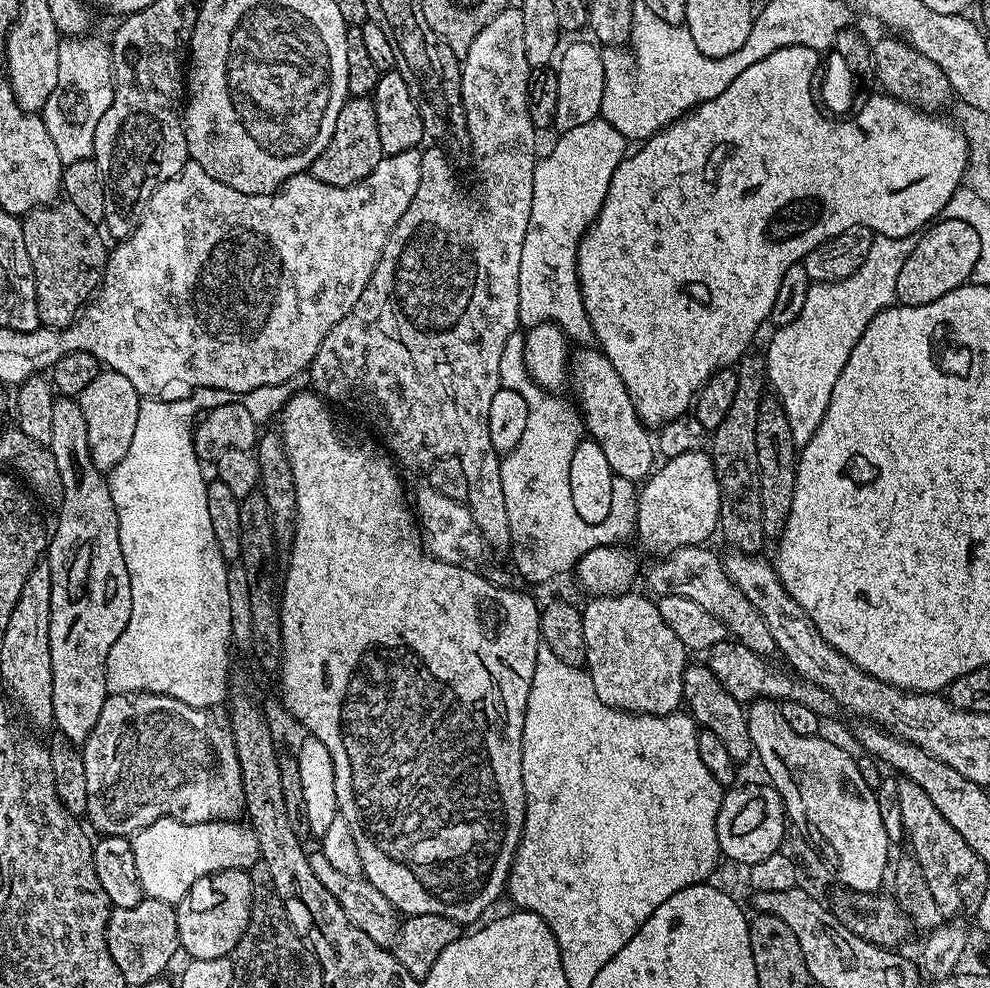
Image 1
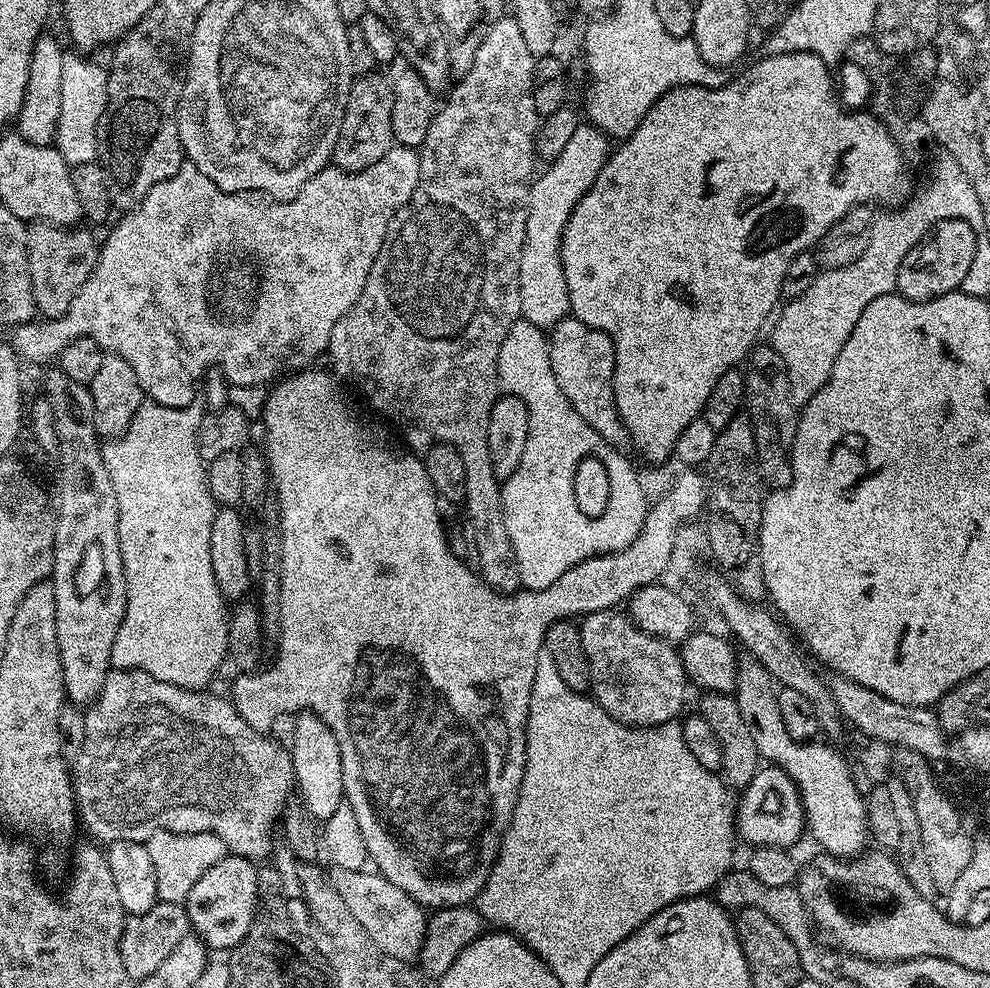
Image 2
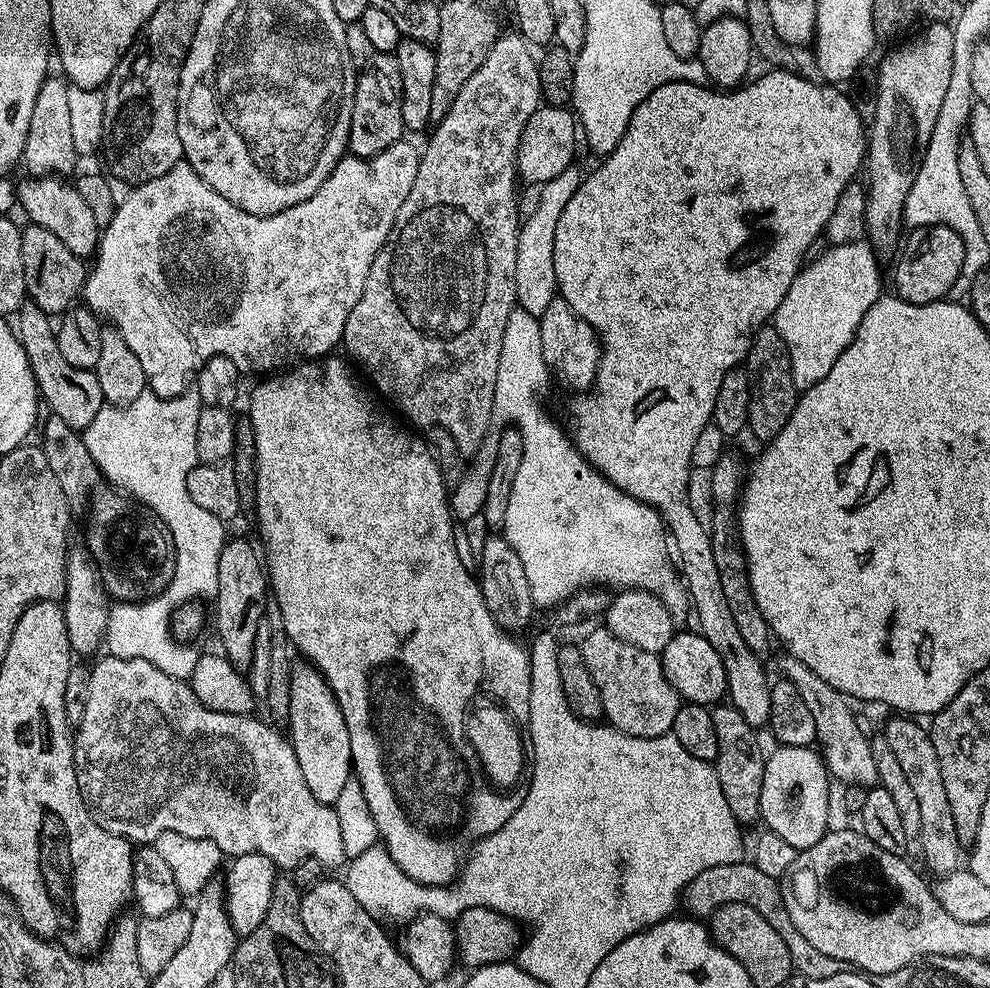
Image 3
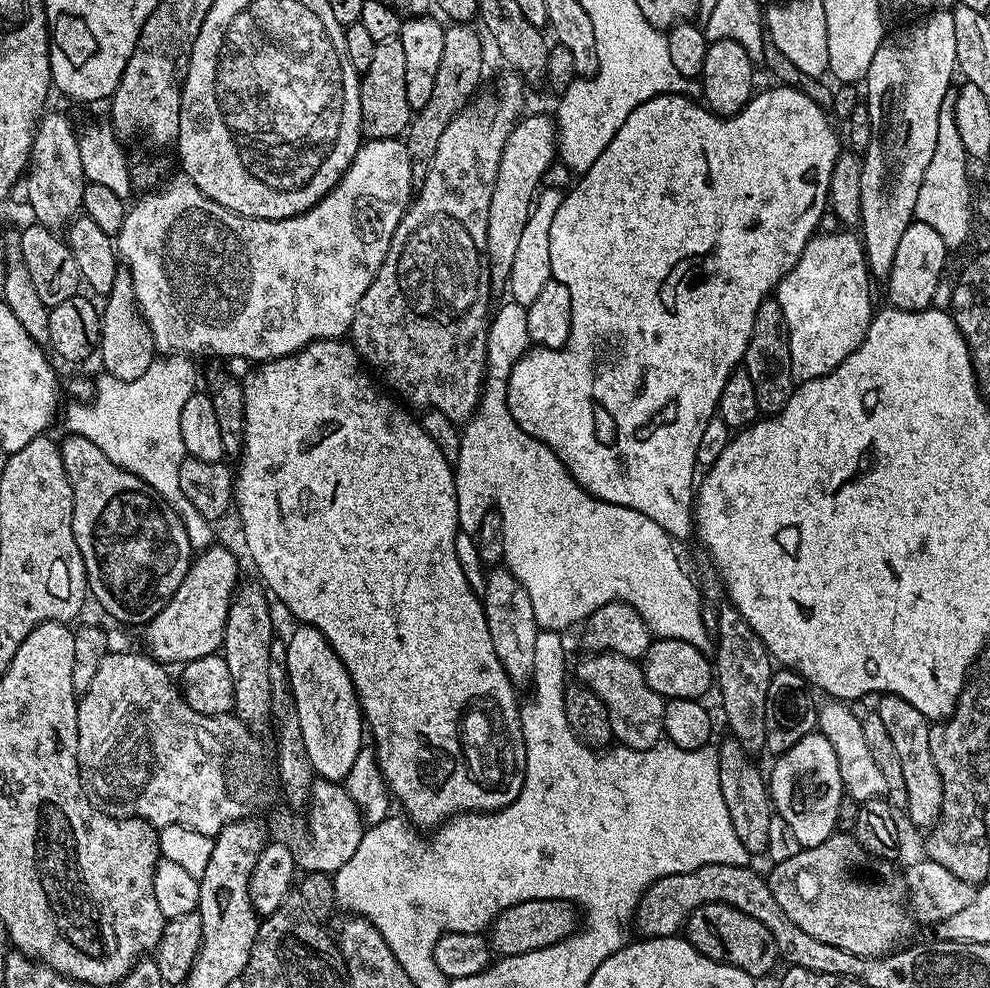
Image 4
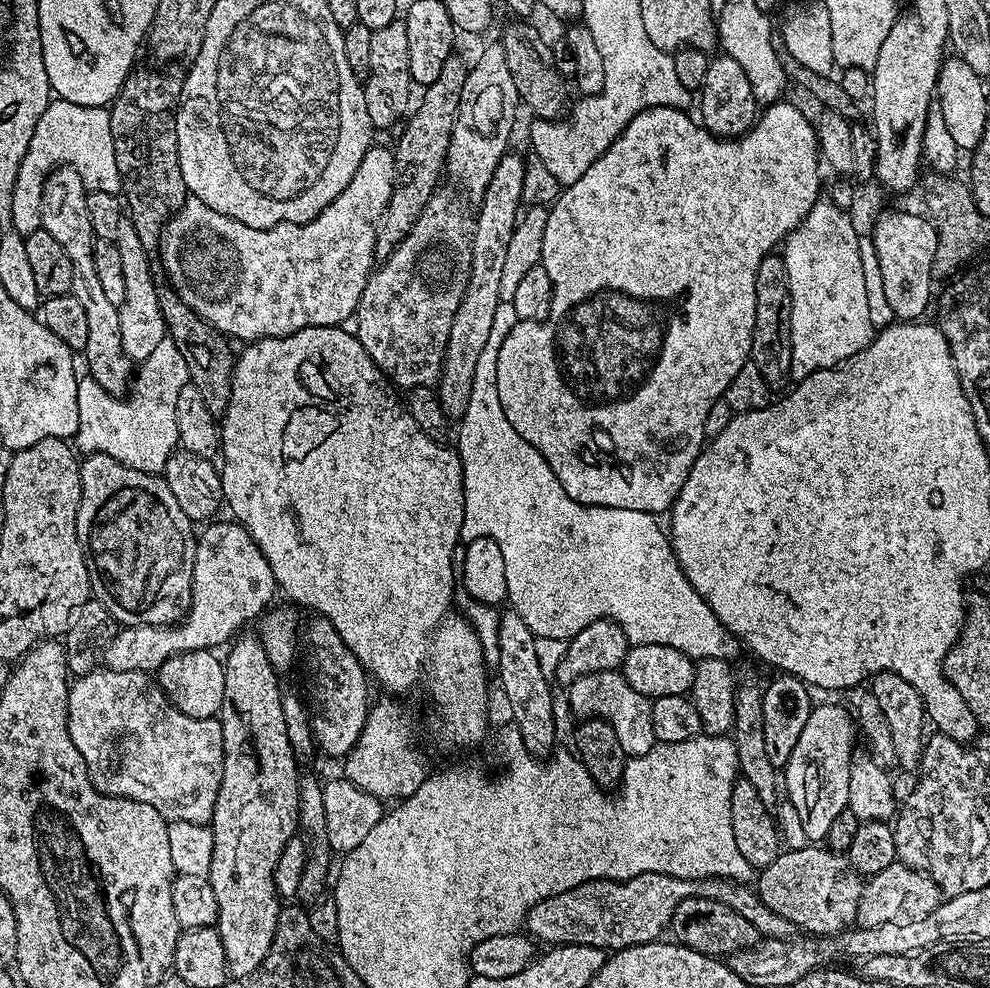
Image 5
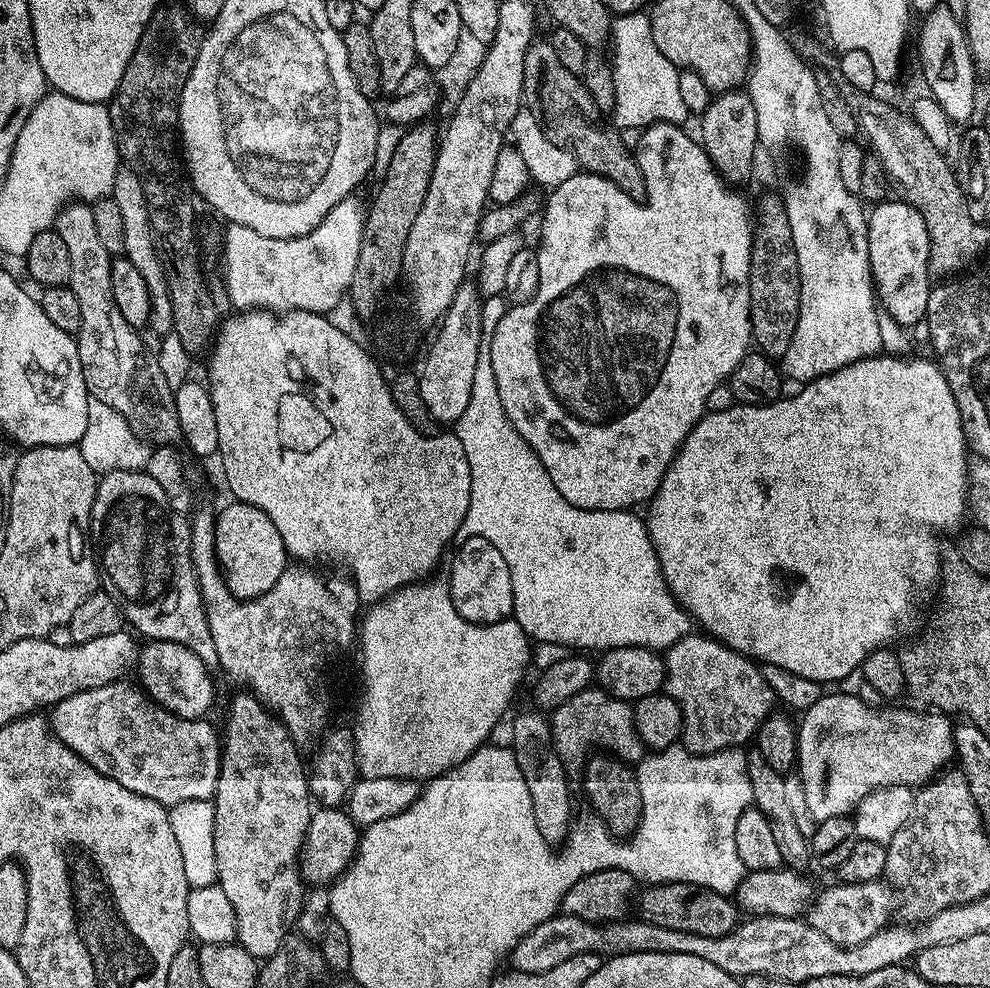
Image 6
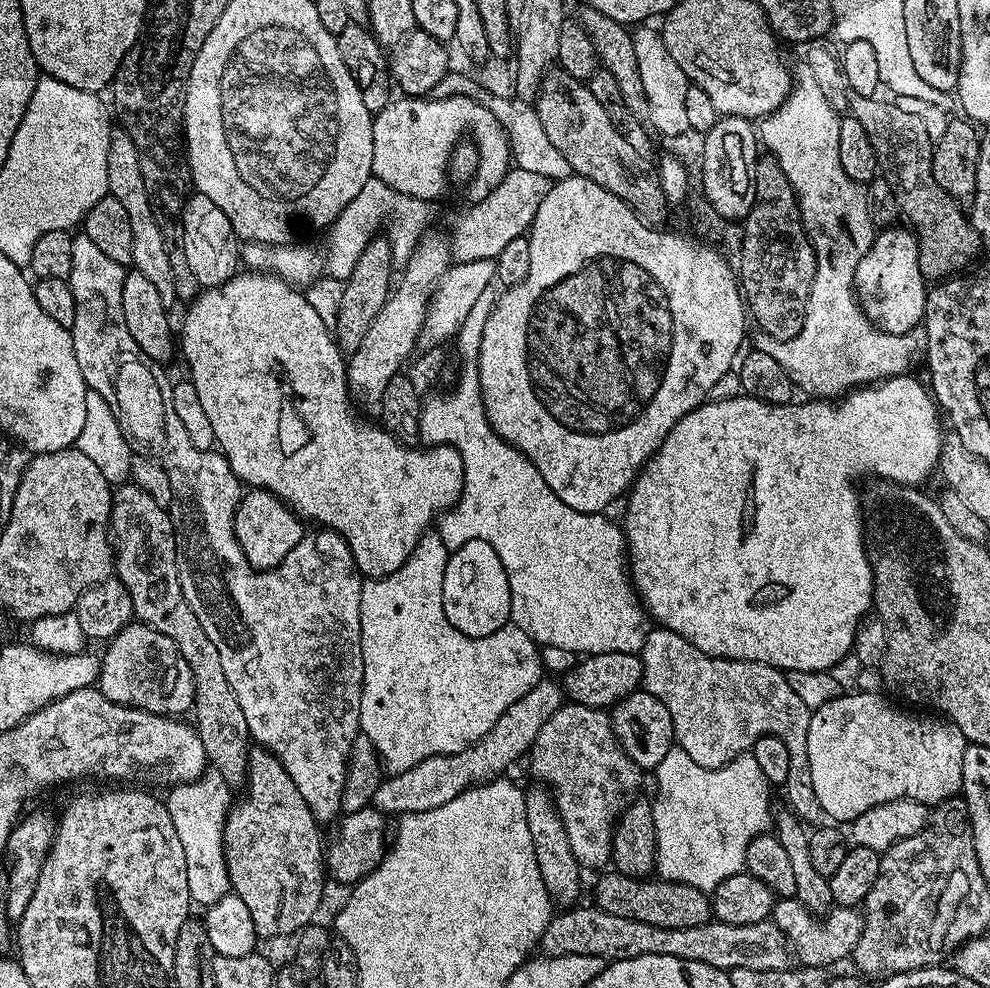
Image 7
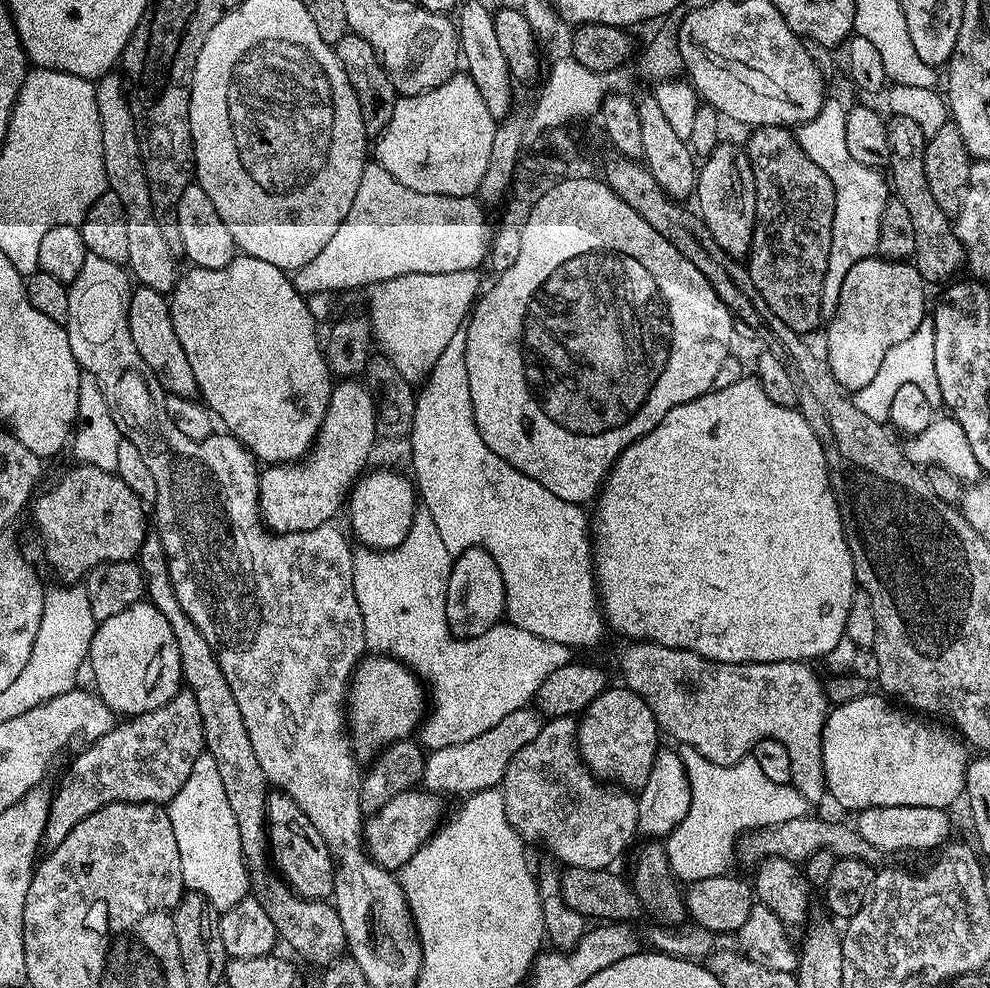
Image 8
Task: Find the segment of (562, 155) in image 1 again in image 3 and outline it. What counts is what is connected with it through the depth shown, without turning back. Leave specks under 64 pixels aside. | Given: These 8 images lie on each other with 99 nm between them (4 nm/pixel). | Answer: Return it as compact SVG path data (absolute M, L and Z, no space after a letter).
M573 166L562 170L562 174L558 174L558 178L543 184L539 189L540 197L537 198L532 213L526 216L520 225L518 262L516 263L516 302L519 307L524 308L530 314L534 314L537 318L542 314L542 310L546 310L546 306L550 306L550 302L557 299L558 296L556 275L554 274L554 230L558 230L558 218L562 218L562 210L566 210L566 202L570 202L574 190L578 190L580 185L582 172L579 172L578 168Z

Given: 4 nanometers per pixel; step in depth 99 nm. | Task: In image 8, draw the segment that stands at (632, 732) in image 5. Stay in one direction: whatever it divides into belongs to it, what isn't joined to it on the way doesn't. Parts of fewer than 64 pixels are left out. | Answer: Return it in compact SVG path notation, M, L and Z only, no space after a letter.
M570 716L545 719L542 730L538 730L538 738L514 754L510 766L506 766L502 785L504 809L510 826L514 826L525 842L532 843L533 840L536 844L545 844L561 860L561 865L608 870L627 850L632 835L637 835L637 797L631 791L609 786L592 775L592 771L581 760L580 750L576 746L576 726L577 721Z

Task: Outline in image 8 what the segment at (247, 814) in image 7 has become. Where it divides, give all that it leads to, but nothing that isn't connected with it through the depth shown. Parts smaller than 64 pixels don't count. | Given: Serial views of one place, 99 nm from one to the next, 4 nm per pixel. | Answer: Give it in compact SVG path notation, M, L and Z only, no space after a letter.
M279 790L269 791L266 814L268 815L270 860L275 871L303 900L327 901L332 895L334 870L330 850L326 850L326 842L322 842L322 834L314 830L314 822L310 822L310 818L302 814L294 798L290 798L285 792Z

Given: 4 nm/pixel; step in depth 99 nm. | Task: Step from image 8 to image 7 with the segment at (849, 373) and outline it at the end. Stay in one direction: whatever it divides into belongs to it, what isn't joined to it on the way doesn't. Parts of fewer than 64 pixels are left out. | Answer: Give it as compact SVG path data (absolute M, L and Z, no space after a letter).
M887 227L875 233L872 249L865 254L862 262L858 262L858 270L854 274L854 288L861 311L868 316L873 325L879 327L880 331L888 332L891 336L912 334L915 328L917 331L921 327L928 297L926 281L918 266L919 246L916 235L907 227L900 227Z

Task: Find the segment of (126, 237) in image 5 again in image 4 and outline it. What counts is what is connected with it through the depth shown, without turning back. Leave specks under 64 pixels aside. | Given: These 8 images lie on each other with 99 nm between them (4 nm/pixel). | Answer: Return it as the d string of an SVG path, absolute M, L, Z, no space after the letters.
M127 270L117 271L114 278L114 290L110 290L103 304L100 312L98 345L98 360L100 356L101 362L104 363L103 371L119 380L142 378L142 374L146 374L146 369L151 366L154 359L152 332L136 306L134 282Z

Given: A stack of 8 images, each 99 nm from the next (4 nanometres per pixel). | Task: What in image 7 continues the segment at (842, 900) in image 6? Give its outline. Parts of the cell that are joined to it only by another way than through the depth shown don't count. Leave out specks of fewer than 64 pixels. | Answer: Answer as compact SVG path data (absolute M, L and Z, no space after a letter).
M795 898L777 899L776 905L772 907L770 919L781 932L783 939L790 945L791 951L793 953L796 951L800 955L801 962L808 968L816 968L827 960L847 961L864 929L863 915L856 908L836 906L823 919L820 919Z

